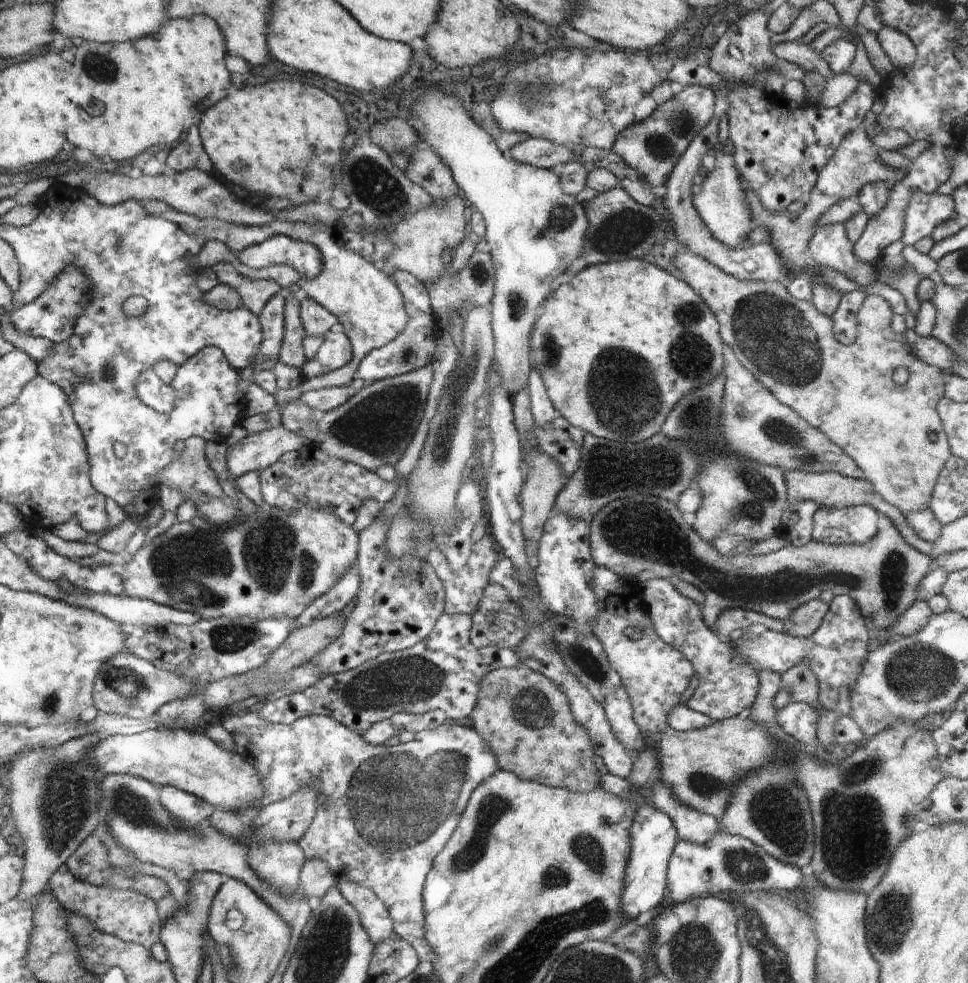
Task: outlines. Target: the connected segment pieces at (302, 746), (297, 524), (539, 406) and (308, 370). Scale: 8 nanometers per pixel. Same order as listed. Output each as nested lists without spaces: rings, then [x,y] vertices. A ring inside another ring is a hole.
[[[256,708],[246,711],[243,716],[224,714],[220,718],[223,727],[233,735],[244,735],[252,741],[252,748],[244,754],[247,761],[252,762],[256,766],[256,770],[260,773],[262,784],[266,788],[266,796],[264,798],[269,803],[285,799],[294,793],[304,791],[307,787],[313,787],[317,791],[317,805],[314,818],[308,826],[307,831],[299,838],[300,848],[304,851],[306,859],[322,859],[325,860],[330,870],[335,874],[335,884],[344,880],[353,883],[361,883],[369,889],[373,889],[377,896],[385,903],[389,909],[389,915],[393,920],[394,932],[406,940],[416,951],[418,956],[424,956],[428,952],[434,952],[434,948],[426,940],[425,912],[423,903],[423,888],[428,872],[432,870],[432,865],[438,853],[444,848],[446,842],[459,823],[462,810],[467,805],[471,792],[483,783],[489,776],[492,776],[497,770],[497,760],[494,754],[490,752],[488,743],[473,729],[456,724],[444,723],[438,729],[421,732],[419,736],[409,743],[402,743],[399,746],[373,745],[366,742],[361,733],[357,733],[354,729],[348,728],[341,721],[334,720],[326,715],[310,715],[302,717],[294,723],[283,725],[282,723],[274,724],[267,721],[265,717],[260,716]],[[331,801],[332,804],[325,808],[325,802]]]
[[[252,381],[246,393],[246,414],[252,416],[265,413],[271,429],[254,433],[242,438],[236,444],[227,448],[227,470],[241,491],[235,500],[239,508],[232,502],[224,502],[222,488],[210,466],[210,456],[206,456],[206,442],[200,437],[178,441],[177,449],[181,457],[164,469],[158,480],[170,488],[178,490],[184,497],[184,502],[195,504],[197,515],[208,520],[212,529],[201,531],[192,524],[178,524],[165,532],[155,542],[142,546],[134,559],[122,567],[118,567],[126,594],[138,599],[148,599],[156,604],[170,608],[195,613],[204,619],[218,617],[254,617],[257,619],[280,619],[288,616],[298,618],[304,614],[305,608],[318,597],[325,595],[336,583],[342,580],[345,572],[356,564],[360,550],[360,532],[369,527],[382,510],[382,504],[374,499],[366,499],[358,508],[356,520],[350,525],[342,522],[329,509],[318,509],[314,505],[303,505],[300,509],[288,513],[276,507],[271,507],[263,501],[260,484],[260,472],[272,466],[282,455],[298,450],[311,444],[308,437],[294,433],[284,427],[281,410],[275,401],[275,395],[270,394]],[[239,516],[238,522],[234,518]]]
[[[532,366],[527,378],[527,387],[530,395],[531,411],[536,425],[547,429],[550,422],[561,414],[554,408],[548,396],[542,375]]]
[[[326,331],[324,337],[324,343],[315,356],[300,368],[306,379],[336,371],[353,359],[353,347],[345,333]]]

